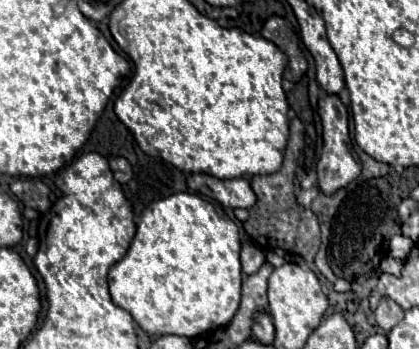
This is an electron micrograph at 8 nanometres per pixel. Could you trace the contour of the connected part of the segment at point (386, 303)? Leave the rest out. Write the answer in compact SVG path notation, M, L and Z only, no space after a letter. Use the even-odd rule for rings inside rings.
M383 295L379 299L379 305L375 309L375 319L377 319L377 325L385 331L391 331L403 317L403 309L393 301L389 299L387 295Z

